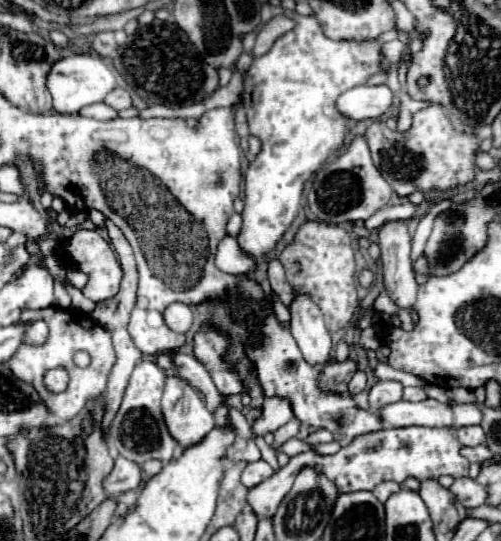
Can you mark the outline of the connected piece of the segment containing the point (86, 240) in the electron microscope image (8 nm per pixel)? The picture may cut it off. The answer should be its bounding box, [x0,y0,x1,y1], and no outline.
[60,231,124,301]

